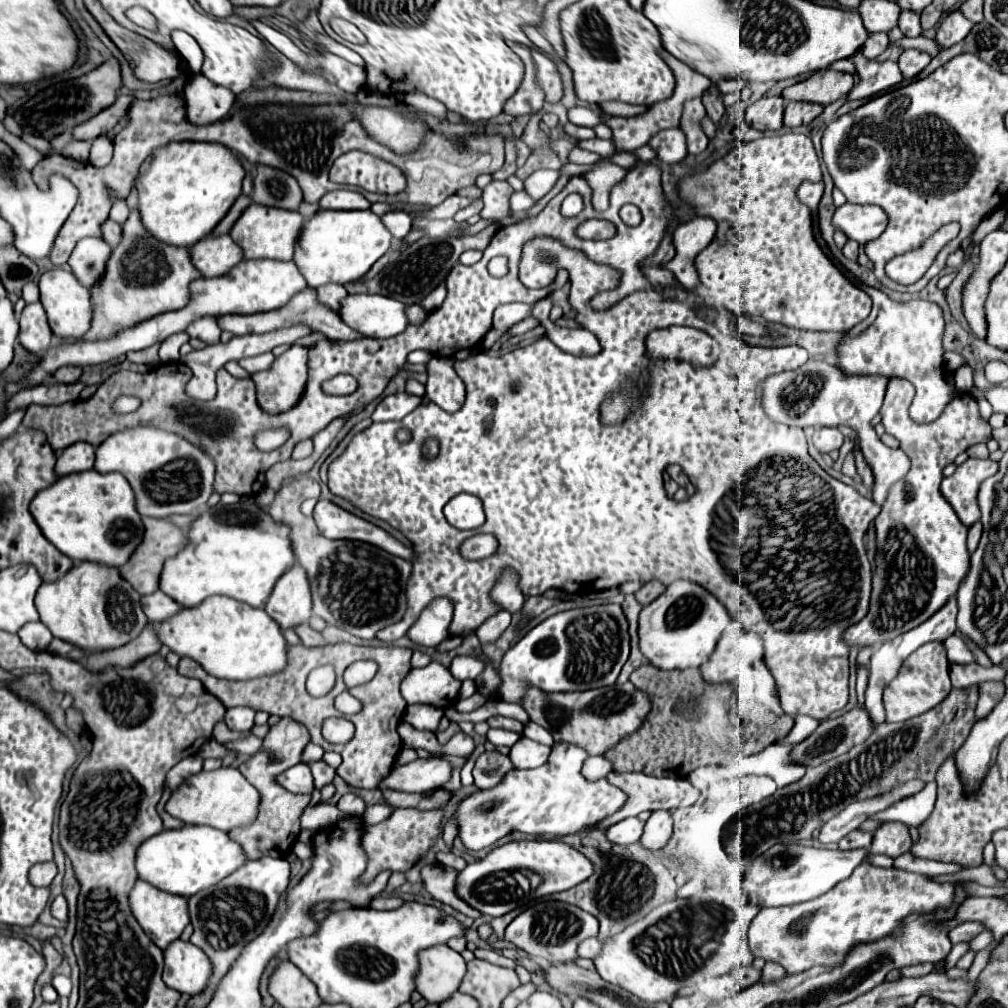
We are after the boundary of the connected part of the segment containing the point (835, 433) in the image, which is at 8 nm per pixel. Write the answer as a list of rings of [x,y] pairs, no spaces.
[[[819,428],[813,434],[813,444],[819,448],[819,452],[833,452],[839,450],[843,444],[843,434],[837,428]]]

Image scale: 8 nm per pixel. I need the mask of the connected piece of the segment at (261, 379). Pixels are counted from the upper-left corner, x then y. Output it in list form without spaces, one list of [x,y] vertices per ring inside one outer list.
[[[291,346],[273,360],[269,370],[255,372],[257,402],[269,414],[279,414],[297,404],[307,382],[307,348]]]

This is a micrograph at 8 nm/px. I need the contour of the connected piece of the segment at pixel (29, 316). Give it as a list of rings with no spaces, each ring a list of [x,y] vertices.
[[[39,302],[27,304],[23,308],[21,318],[19,318],[19,336],[17,338],[23,344],[23,348],[33,354],[41,354],[53,344],[53,334],[49,330],[45,310]]]

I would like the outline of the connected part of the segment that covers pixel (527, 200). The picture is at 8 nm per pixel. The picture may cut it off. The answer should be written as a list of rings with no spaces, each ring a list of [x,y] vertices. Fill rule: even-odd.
[[[513,192],[513,196],[509,198],[509,208],[511,212],[519,212],[519,210],[527,210],[535,204],[535,200],[527,194],[527,192]]]

